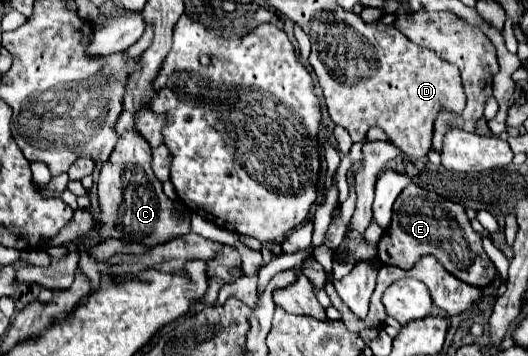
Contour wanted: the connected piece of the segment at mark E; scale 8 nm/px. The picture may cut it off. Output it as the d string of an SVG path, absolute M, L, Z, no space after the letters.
M409 185L393 205L393 221L377 245L377 257L385 265L411 269L425 255L433 255L451 275L475 287L491 285L497 277L497 269L483 251L483 239L471 227L465 207L417 185Z

